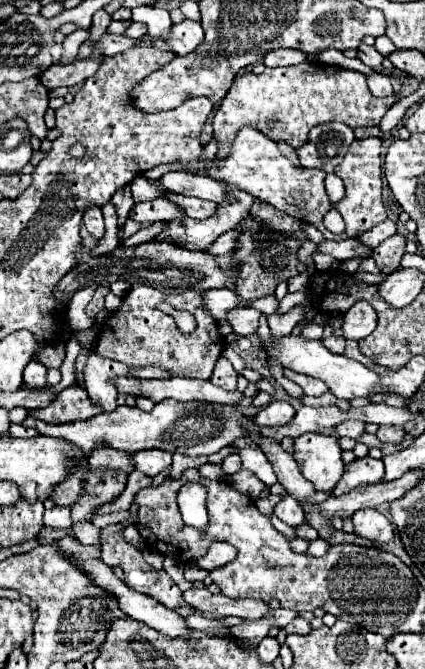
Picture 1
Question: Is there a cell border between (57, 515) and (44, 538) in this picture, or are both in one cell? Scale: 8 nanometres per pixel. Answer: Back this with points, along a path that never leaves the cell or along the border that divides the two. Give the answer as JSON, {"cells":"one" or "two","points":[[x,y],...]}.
{"cells":"two","points":[[44,526],[48,526],[50,528],[58,528],[60,530],[71,528]]}

